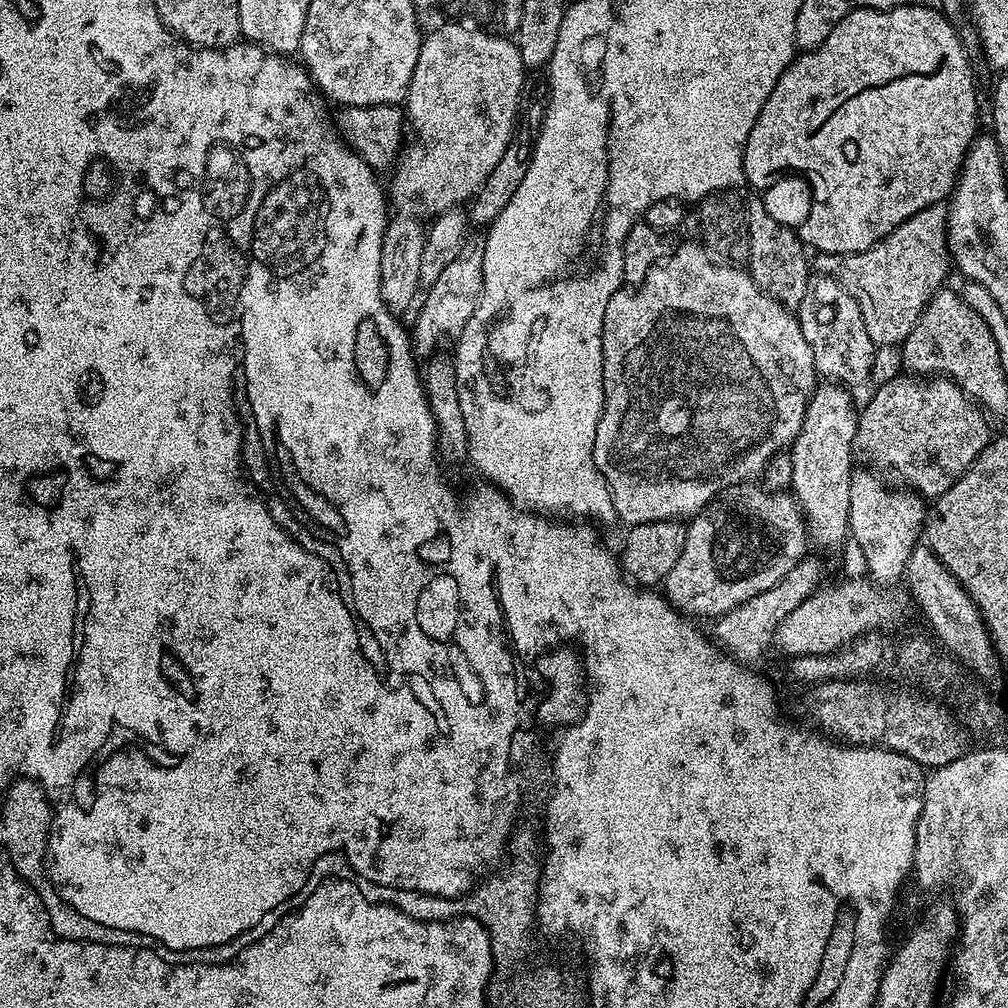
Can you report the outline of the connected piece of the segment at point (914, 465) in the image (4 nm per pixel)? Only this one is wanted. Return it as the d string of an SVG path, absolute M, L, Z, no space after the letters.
M903 374L904 376L896 376L893 380L888 380L872 397L868 400L868 405L861 407L858 412L856 421L856 443L855 451L864 460L869 460L872 464L877 464L880 468L889 468L892 472L897 472L902 479L908 480L907 487L915 493L919 493L924 498L935 498L942 495L946 490L950 490L950 486L954 486L954 482L969 468L974 461L976 455L988 445L990 433L988 433L989 417L985 415L979 404L973 402L953 380L947 378L925 378L915 374Z

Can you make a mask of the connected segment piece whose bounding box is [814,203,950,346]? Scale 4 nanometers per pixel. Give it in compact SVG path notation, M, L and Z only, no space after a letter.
M943 203L930 206L918 214L914 214L902 226L898 226L886 238L882 238L874 246L849 256L830 256L820 254L815 257L814 268L817 273L833 276L858 302L862 310L862 318L866 322L866 334L870 334L873 344L899 345L910 334L910 330L918 322L922 310L930 302L933 294L945 287L944 279L950 272L950 253L948 250L948 214Z

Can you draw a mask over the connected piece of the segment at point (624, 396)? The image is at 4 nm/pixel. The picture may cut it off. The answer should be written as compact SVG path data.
M681 243L676 251L664 261L663 264L652 268L650 274L646 274L646 278L635 290L621 290L615 292L610 298L610 302L606 302L606 314L602 322L602 362L604 363L604 409L600 415L598 422L598 430L594 438L594 462L598 466L598 470L606 478L608 488L612 492L612 501L614 502L614 510L617 517L622 521L625 520L625 525L633 524L649 524L650 522L662 522L663 520L678 520L683 521L685 518L691 518L696 513L701 512L707 504L716 499L725 488L729 487L737 479L736 471L739 468L748 468L752 464L752 468L756 472L760 472L764 468L764 463L771 458L775 452L780 452L787 449L796 440L796 436L800 432L800 427L804 421L806 414L806 406L810 402L812 393L818 387L818 373L816 363L814 362L814 354L810 350L810 342L806 342L806 338L802 334L802 326L800 321L789 309L785 308L775 298L768 296L760 289L750 277L749 273L740 266L721 266L717 261L713 260L699 243L693 244Z

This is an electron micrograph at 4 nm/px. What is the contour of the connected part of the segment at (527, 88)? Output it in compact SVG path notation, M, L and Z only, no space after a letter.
M529 79L524 85L524 92L520 96L520 110L516 114L516 127L512 130L512 137L502 150L502 158L498 158L498 166L490 170L490 178L480 187L467 209L468 219L473 225L481 224L487 226L494 223L498 214L506 210L506 205L510 203L510 198L514 198L514 190L518 190L518 185L522 183L522 178L526 178L526 170L530 170L530 158L534 154L536 139L542 126L544 117L544 105L548 99L548 86L543 79Z

